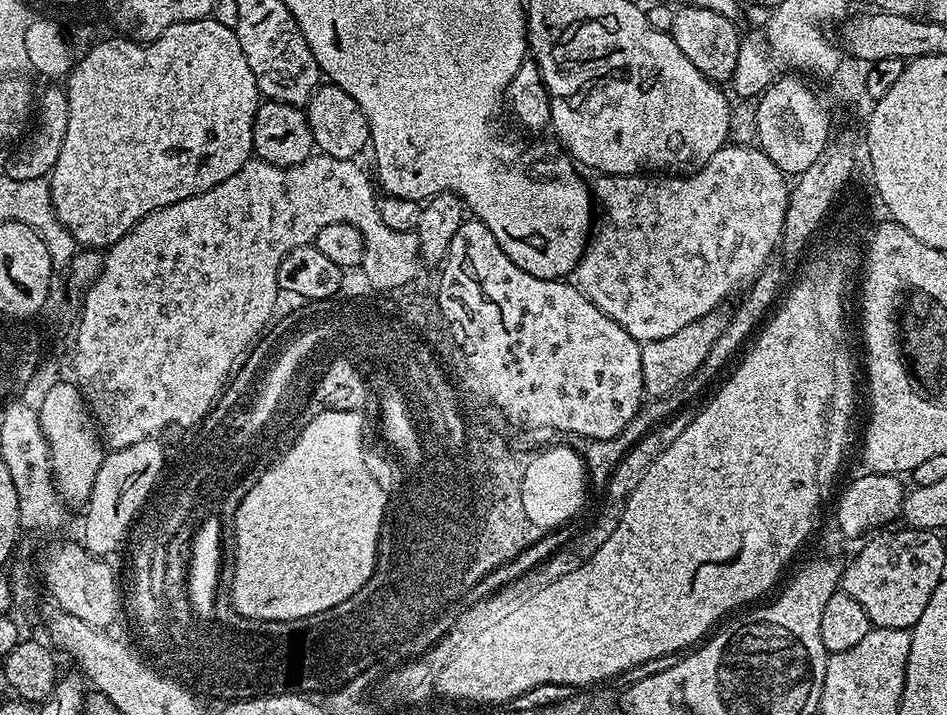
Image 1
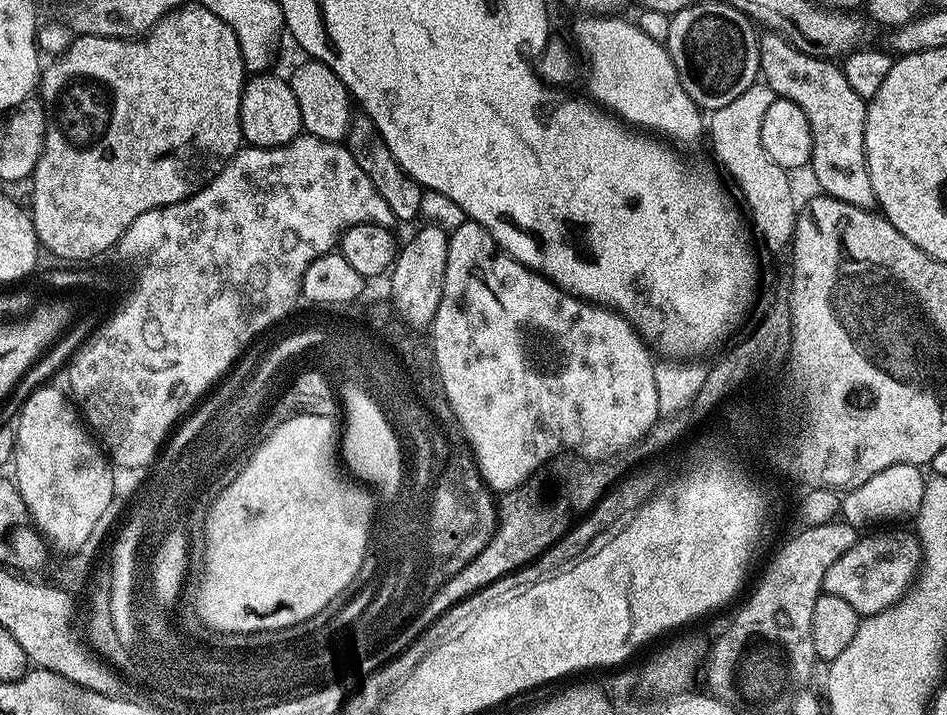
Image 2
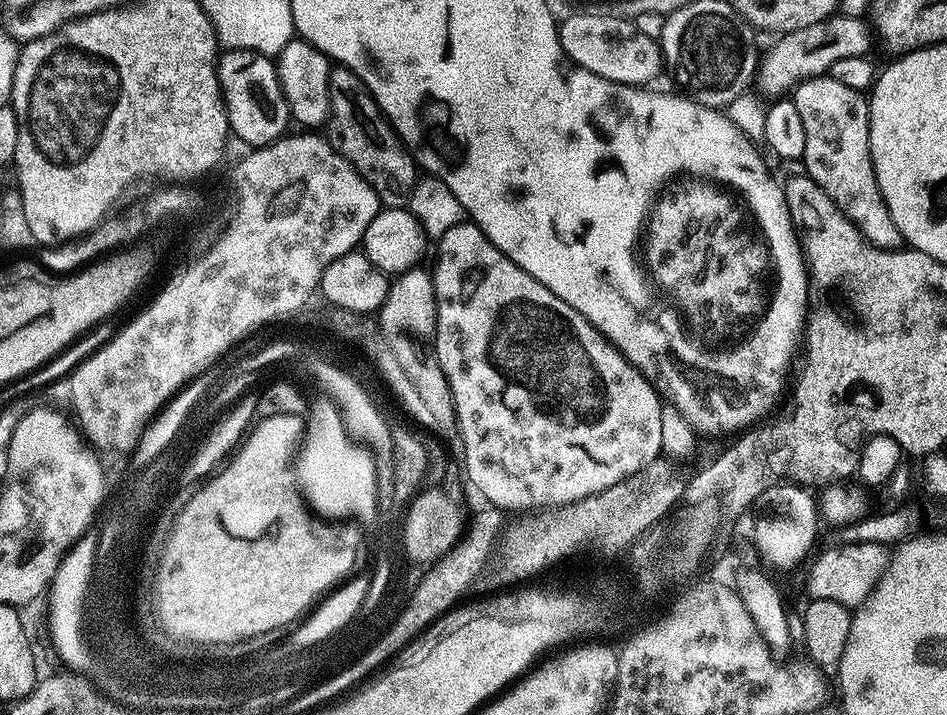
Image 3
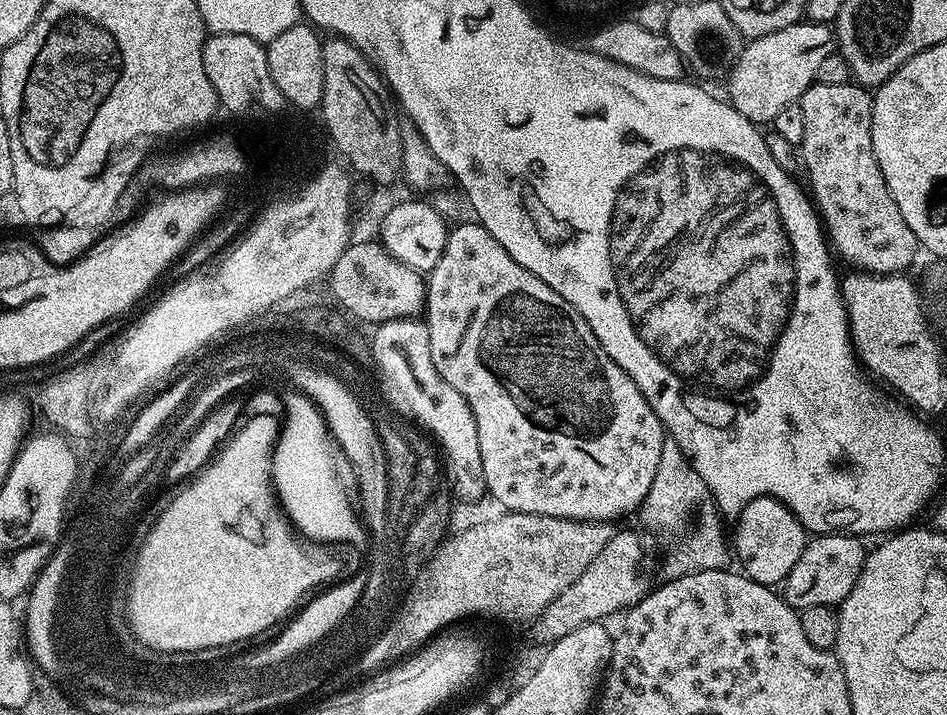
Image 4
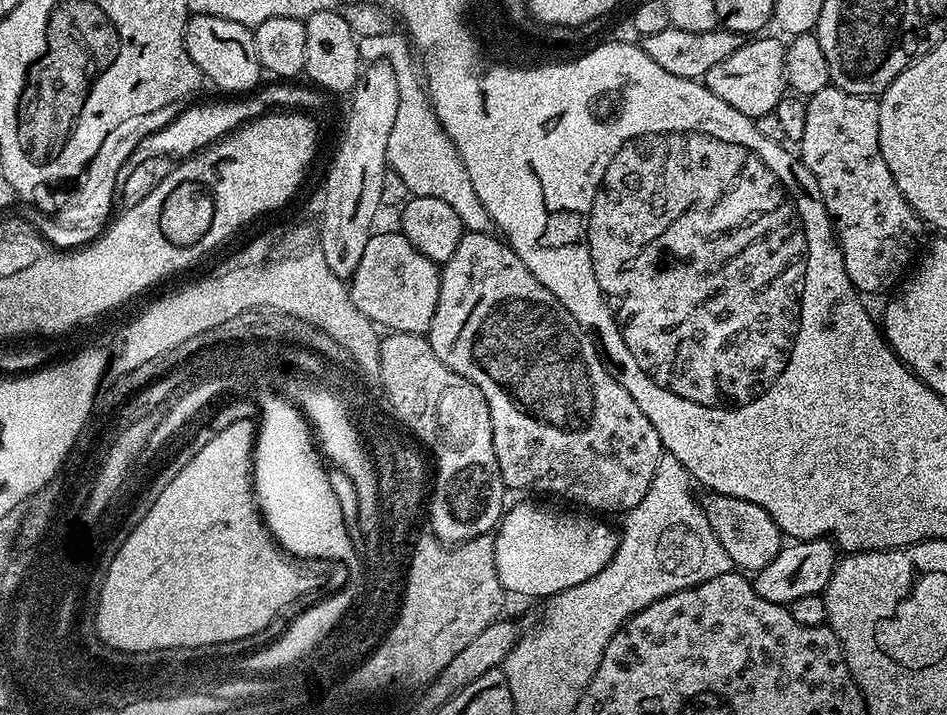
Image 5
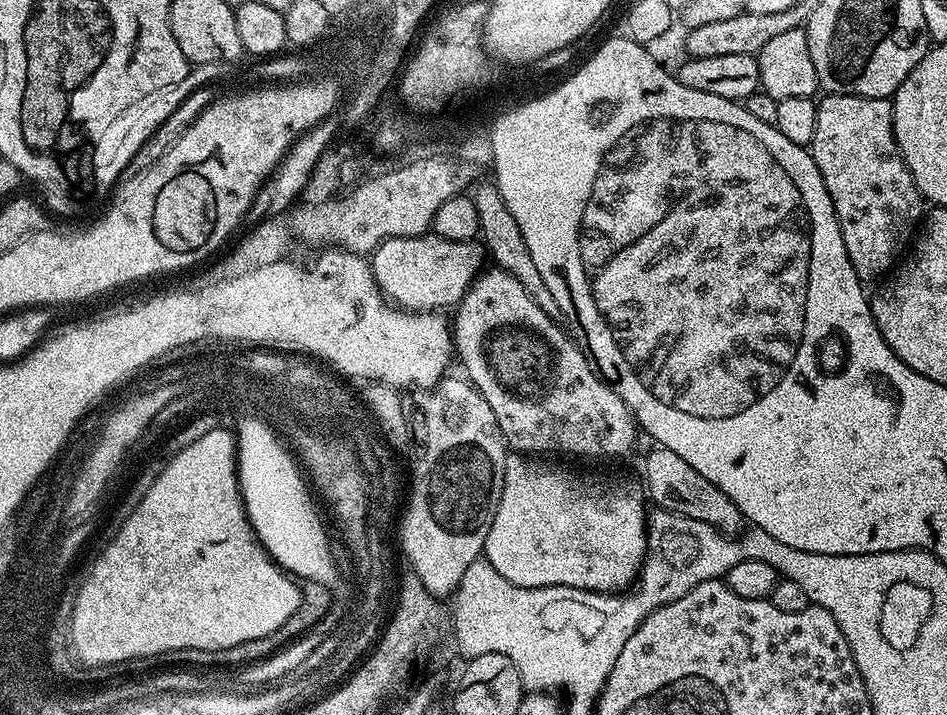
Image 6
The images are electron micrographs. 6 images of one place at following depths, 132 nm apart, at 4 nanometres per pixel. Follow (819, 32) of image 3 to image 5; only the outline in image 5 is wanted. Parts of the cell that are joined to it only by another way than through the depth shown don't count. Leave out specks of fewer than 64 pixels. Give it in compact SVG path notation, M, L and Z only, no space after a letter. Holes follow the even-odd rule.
M769 34L761 35L759 38L752 38L749 42L741 43L730 58L722 58L715 66L710 66L702 78L702 82L726 106L734 106L744 116L757 117L767 112L775 112L778 102L786 94L786 81L784 79L784 53L785 45L779 44Z

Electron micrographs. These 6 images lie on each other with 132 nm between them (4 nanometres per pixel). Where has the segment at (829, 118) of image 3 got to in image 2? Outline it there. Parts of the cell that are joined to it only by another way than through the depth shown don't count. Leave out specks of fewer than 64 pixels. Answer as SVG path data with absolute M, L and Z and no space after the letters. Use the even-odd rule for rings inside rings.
M771 30L765 31L759 42L763 83L770 85L779 99L797 104L802 114L806 114L806 122L810 122L810 172L820 183L819 191L850 206L871 209L876 204L876 195L874 186L870 186L864 149L868 105L858 98L858 94L854 94L850 82L846 82L843 67L836 65L835 68L831 59L799 52L790 41Z

